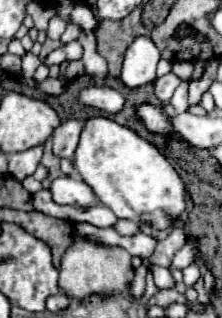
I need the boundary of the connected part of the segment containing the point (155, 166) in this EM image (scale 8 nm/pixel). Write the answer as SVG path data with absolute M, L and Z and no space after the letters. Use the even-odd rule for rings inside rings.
M90 117L86 121L72 163L94 195L120 219L150 221L164 229L186 207L184 183L166 157L134 131L106 117Z

